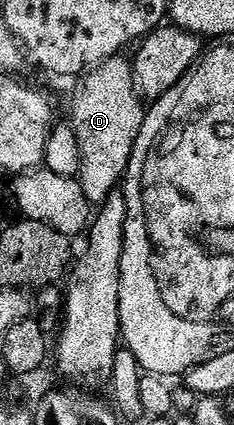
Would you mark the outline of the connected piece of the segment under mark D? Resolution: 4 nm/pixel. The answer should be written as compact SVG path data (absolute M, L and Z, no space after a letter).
M123 56L110 58L100 66L91 67L78 82L79 87L71 98L69 119L79 145L77 177L87 201L102 204L122 183L129 168L137 136L143 127L145 102L135 89L135 67L128 59L126 62Z

